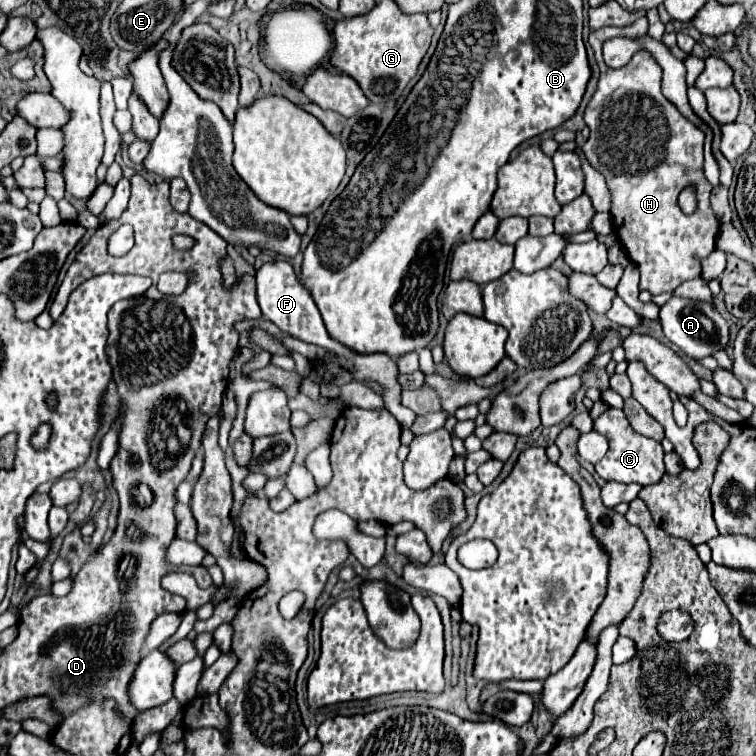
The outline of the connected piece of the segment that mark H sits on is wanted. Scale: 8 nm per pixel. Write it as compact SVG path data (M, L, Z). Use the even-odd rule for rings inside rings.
M646 18L626 28L606 26L590 32L588 42L600 66L600 82L584 112L590 138L582 150L588 162L606 178L612 194L612 224L628 258L640 270L640 290L648 290L656 296L674 292L678 284L700 278L700 262L716 250L720 226L708 204L712 186L702 172L704 134L692 122L684 120L674 104L662 96L662 68L658 68L658 62L646 50L634 54L632 60L618 70L608 68L602 60L602 44L606 40L616 36L638 40L646 34ZM688 186L696 190L698 208L694 214L684 214L678 206L678 196Z

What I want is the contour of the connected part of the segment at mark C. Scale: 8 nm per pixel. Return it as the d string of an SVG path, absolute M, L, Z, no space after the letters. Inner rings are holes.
M608 408L594 422L594 430L602 432L602 436L606 436L608 444L610 444L606 456L596 464L596 474L600 478L604 478L606 482L610 482L610 480L624 482L624 484L636 482L636 484L642 484L642 486L660 482L660 478L664 476L664 462L662 462L664 450L662 450L660 442L650 440L650 438L634 432L634 428L628 424L628 420L626 420L622 410Z

